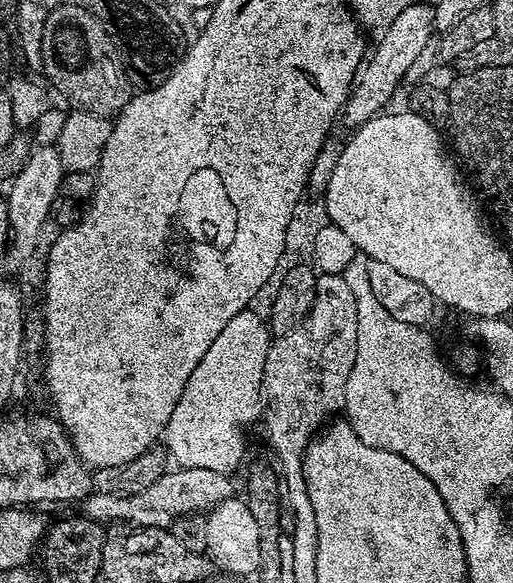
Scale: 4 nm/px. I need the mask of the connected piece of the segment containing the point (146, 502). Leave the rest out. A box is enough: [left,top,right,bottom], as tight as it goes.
[83,467,234,529]

